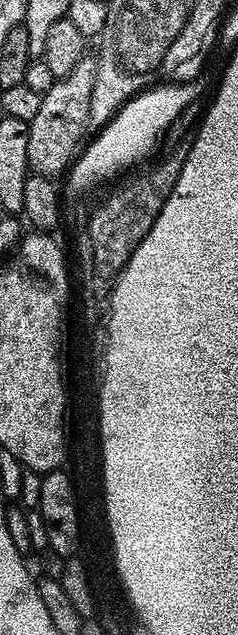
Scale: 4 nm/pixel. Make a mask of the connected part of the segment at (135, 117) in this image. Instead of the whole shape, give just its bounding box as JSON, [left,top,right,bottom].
[74,81,202,192]

